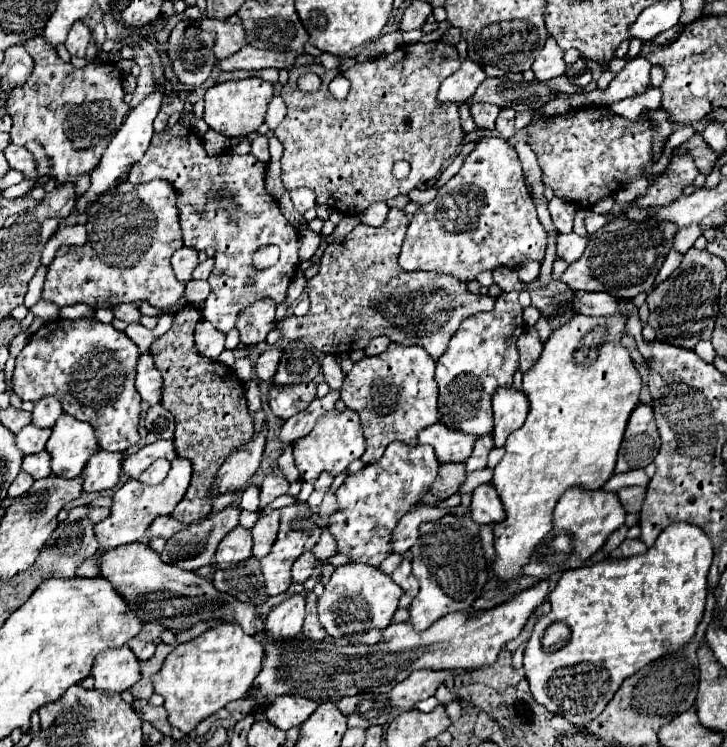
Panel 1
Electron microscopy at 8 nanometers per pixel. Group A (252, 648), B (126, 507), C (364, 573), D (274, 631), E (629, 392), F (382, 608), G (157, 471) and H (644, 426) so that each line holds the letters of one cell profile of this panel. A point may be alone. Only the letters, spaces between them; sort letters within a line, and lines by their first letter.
A
B
C F
D
E
G
H

